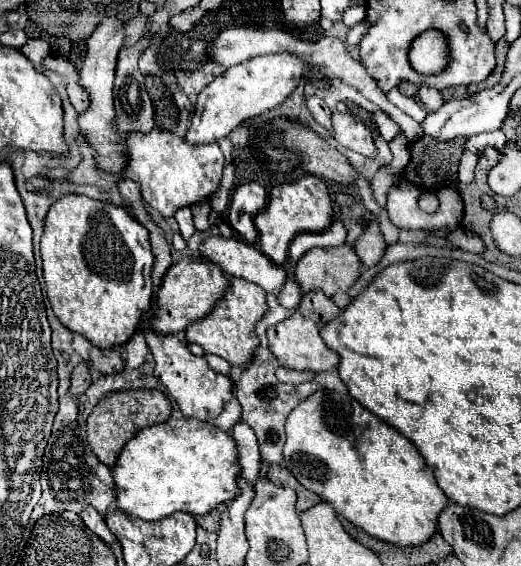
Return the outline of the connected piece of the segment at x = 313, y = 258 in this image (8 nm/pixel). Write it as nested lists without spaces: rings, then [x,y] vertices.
[[[343,244],[337,248],[313,248],[297,262],[295,268],[295,280],[299,282],[303,294],[311,290],[323,290],[327,296],[333,296],[335,292],[343,290],[347,292],[361,274],[361,260],[351,244]]]

